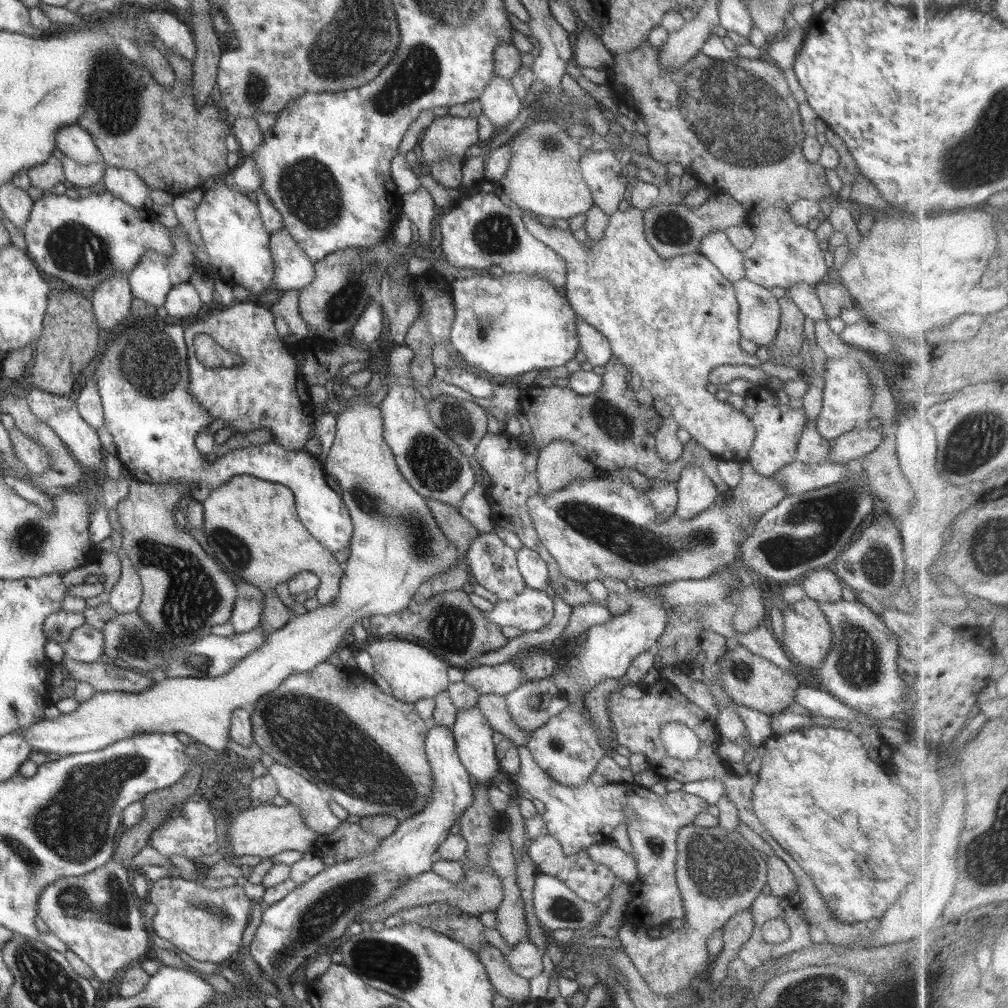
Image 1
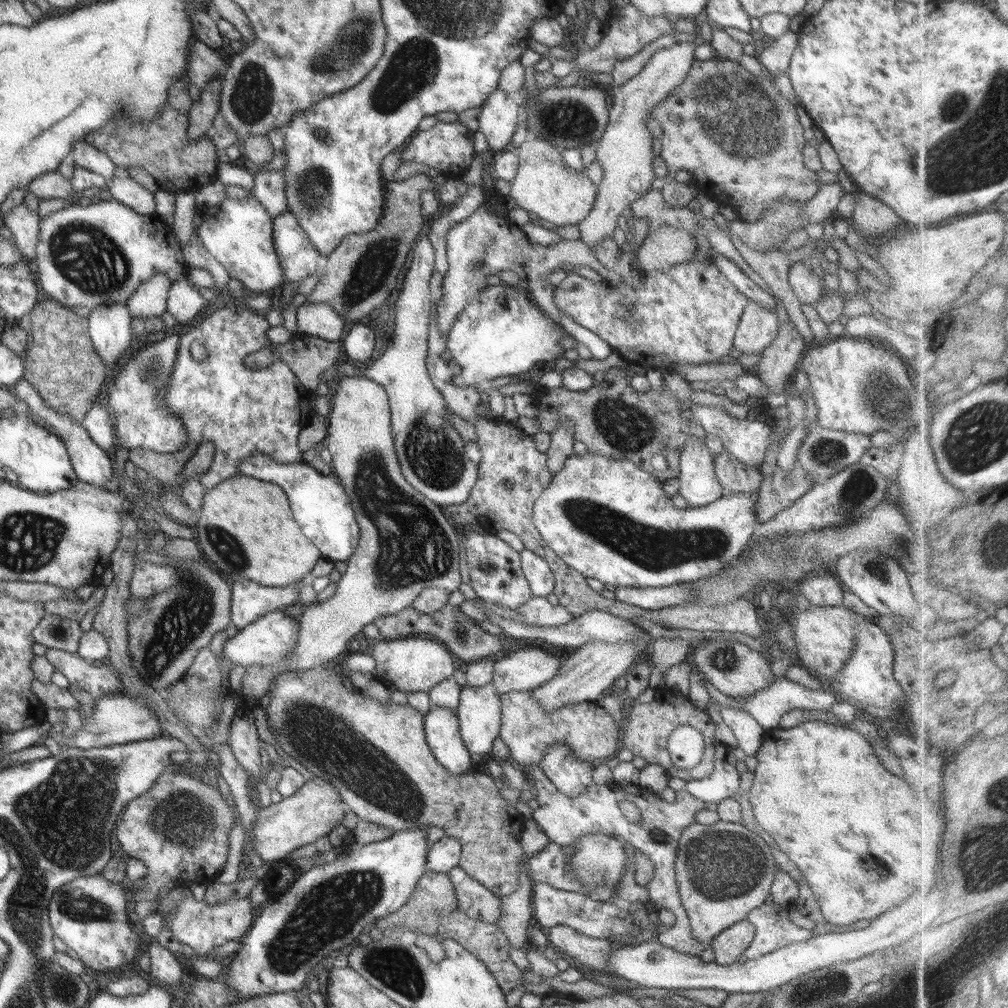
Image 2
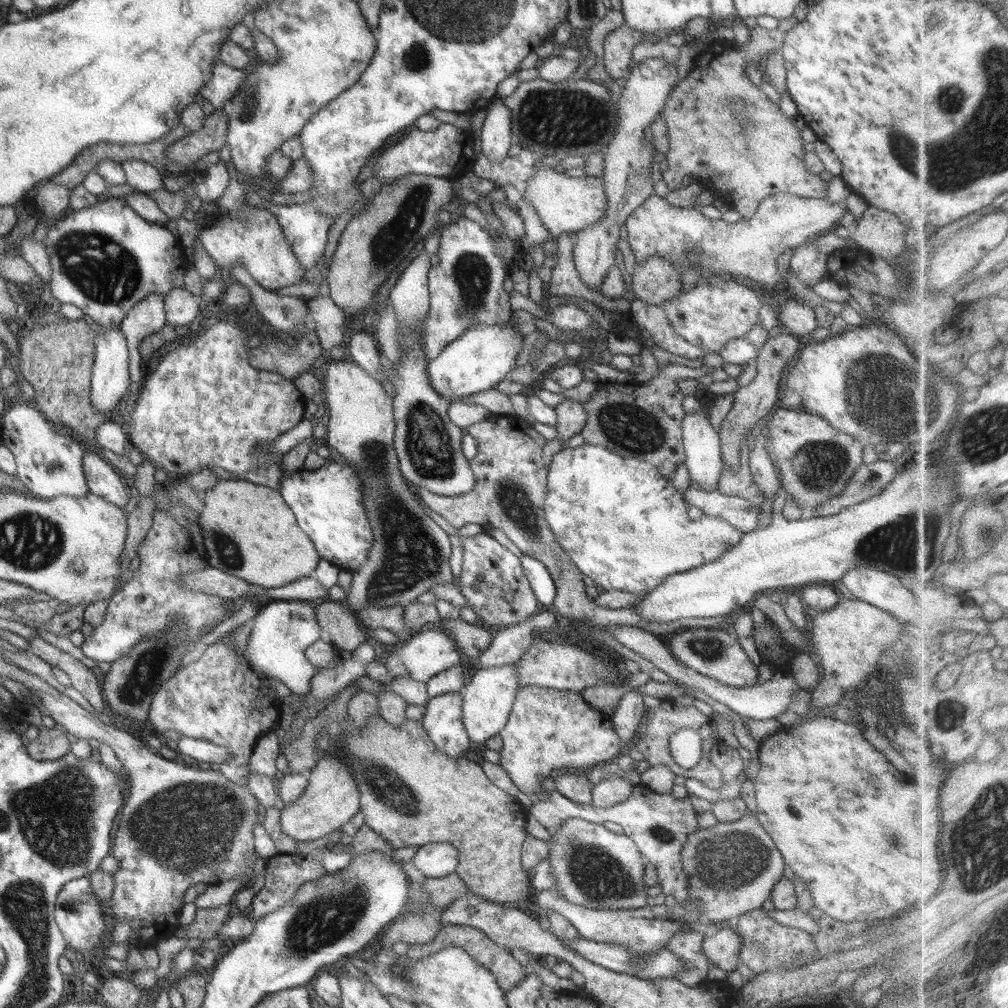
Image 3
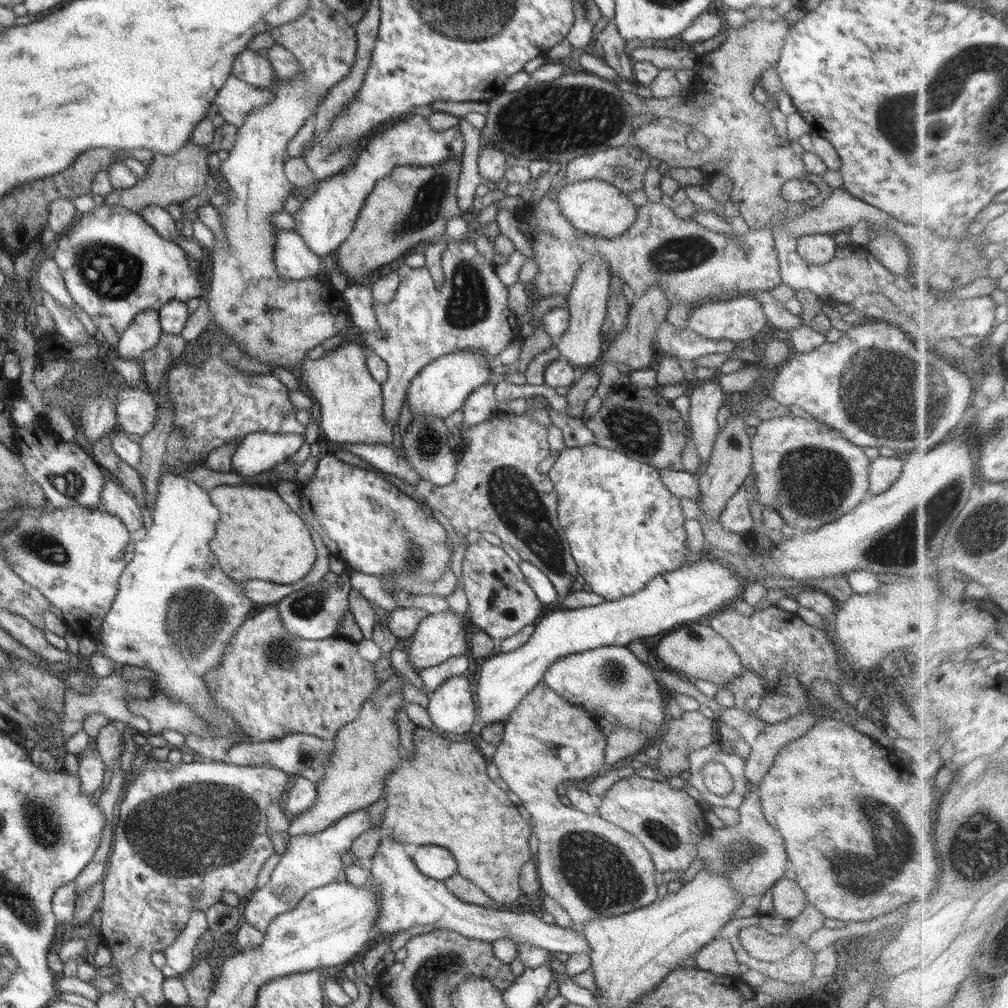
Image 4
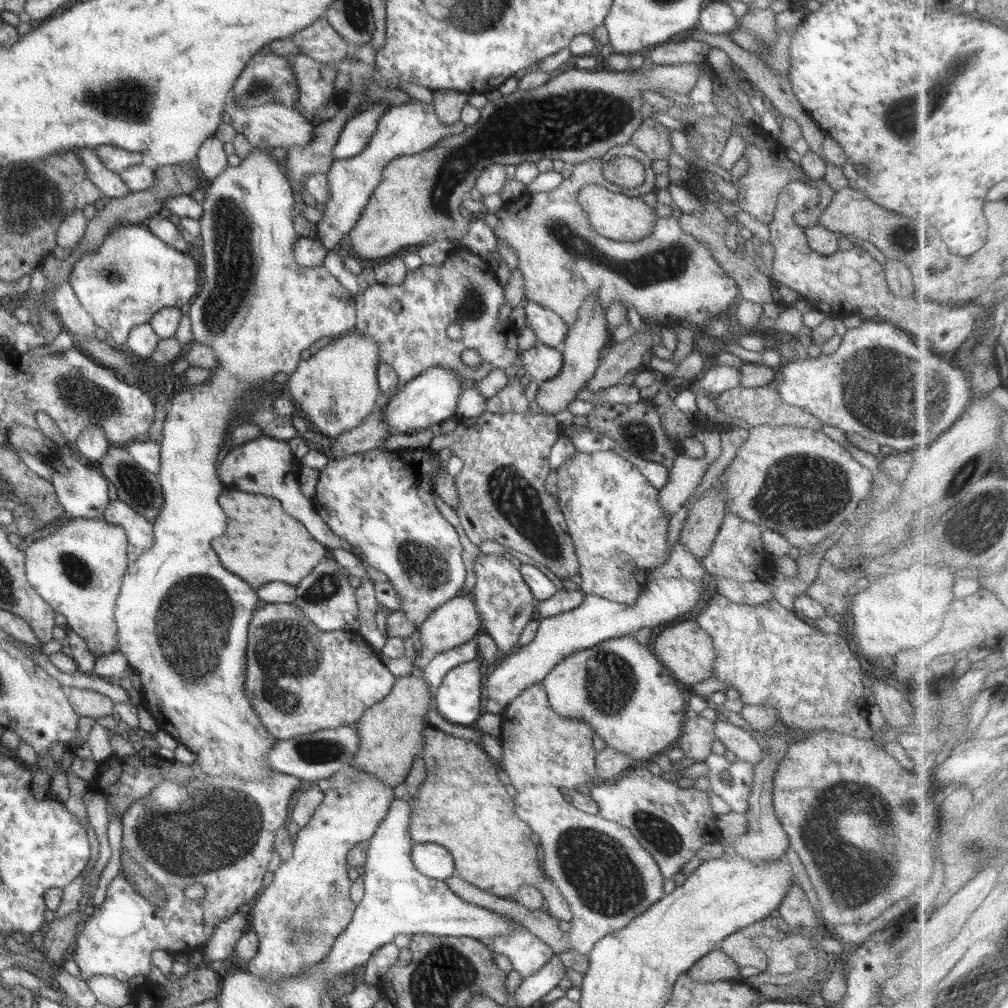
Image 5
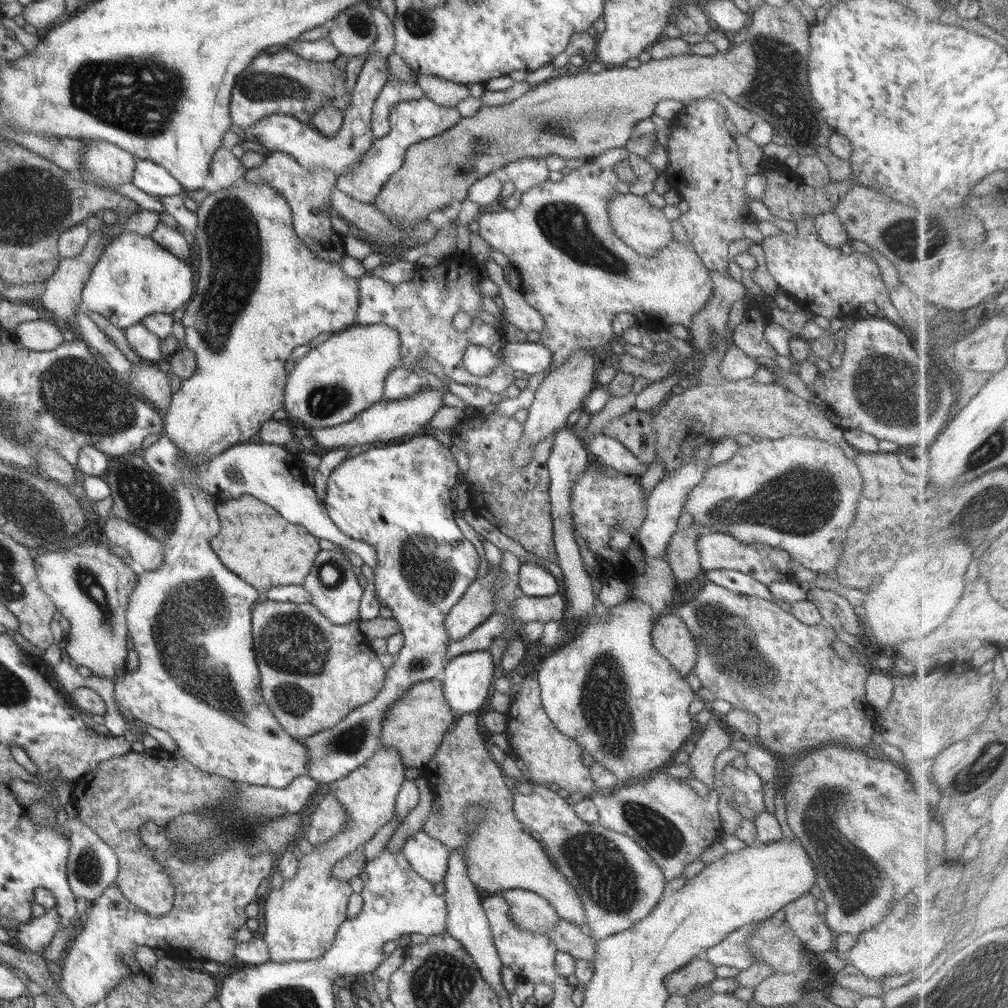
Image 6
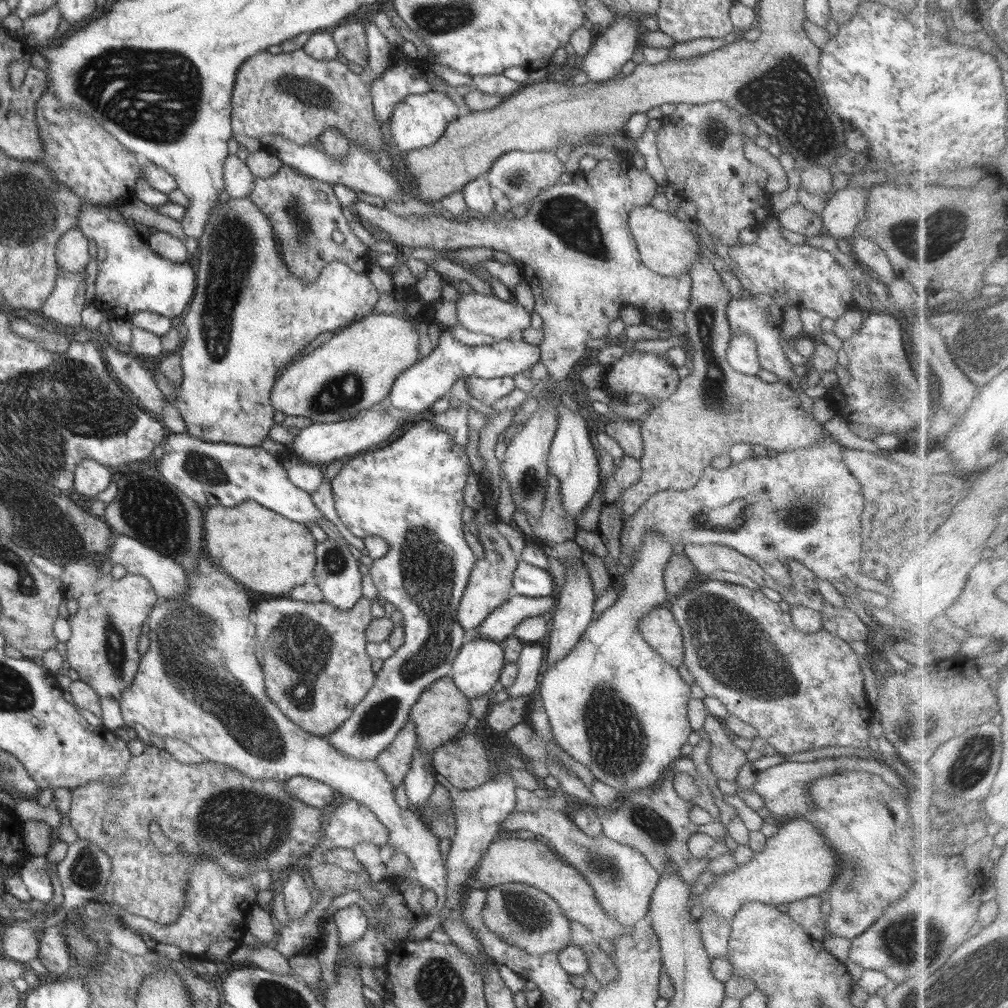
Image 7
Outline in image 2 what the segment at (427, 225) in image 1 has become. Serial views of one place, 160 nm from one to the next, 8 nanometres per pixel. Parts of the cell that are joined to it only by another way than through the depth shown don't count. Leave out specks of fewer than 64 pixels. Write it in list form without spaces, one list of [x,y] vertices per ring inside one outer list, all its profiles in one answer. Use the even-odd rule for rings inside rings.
[[[427,234],[412,247],[412,263],[394,308],[394,338],[382,356],[362,370],[387,392],[391,427],[402,474],[426,498],[438,506],[466,503],[478,478],[477,464],[464,454],[465,440],[449,422],[445,396],[432,382],[426,369],[428,326],[430,326],[430,278],[435,270],[434,249]]]

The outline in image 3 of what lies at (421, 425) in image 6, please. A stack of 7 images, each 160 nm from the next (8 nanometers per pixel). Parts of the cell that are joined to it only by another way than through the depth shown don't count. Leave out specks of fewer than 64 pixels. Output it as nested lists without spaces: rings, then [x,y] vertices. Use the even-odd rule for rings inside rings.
[[[514,319],[504,325],[471,326],[458,340],[450,342],[444,350],[427,364],[427,376],[434,392],[446,400],[461,400],[495,387],[514,369],[516,356],[521,351],[524,336]]]

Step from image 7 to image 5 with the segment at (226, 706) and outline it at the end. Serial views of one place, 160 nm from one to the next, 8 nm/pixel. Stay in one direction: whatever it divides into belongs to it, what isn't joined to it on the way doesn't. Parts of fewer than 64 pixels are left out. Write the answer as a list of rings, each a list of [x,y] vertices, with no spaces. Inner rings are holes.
[[[265,142],[258,147],[252,146],[253,150],[250,155],[241,160],[237,167],[228,166],[220,176],[213,178],[210,182],[205,184],[206,195],[205,200],[201,203],[203,208],[200,221],[200,246],[202,246],[202,272],[204,272],[204,284],[202,290],[198,292],[198,298],[194,298],[190,310],[187,313],[191,322],[191,331],[193,339],[197,343],[205,344],[214,350],[217,358],[217,367],[212,369],[212,376],[210,380],[197,385],[187,385],[183,387],[183,391],[173,394],[166,406],[166,418],[164,419],[163,431],[161,432],[160,441],[161,457],[160,457],[160,472],[157,477],[162,487],[164,503],[163,509],[158,513],[156,521],[153,523],[153,538],[154,545],[146,552],[138,553],[138,559],[128,564],[126,573],[122,578],[122,586],[116,601],[115,608],[115,621],[117,622],[116,628],[116,642],[118,647],[116,651],[120,651],[127,658],[130,666],[135,668],[136,673],[140,676],[140,686],[142,701],[140,706],[132,705],[128,701],[116,701],[113,703],[113,712],[116,712],[121,718],[121,722],[127,725],[131,731],[139,733],[139,722],[141,720],[152,722],[158,725],[159,730],[164,730],[171,734],[179,744],[184,744],[188,750],[194,753],[195,762],[194,766],[198,773],[210,776],[222,777],[238,777],[246,781],[264,781],[268,775],[276,773],[276,770],[270,770],[270,766],[265,763],[265,754],[273,748],[273,744],[277,738],[270,734],[266,727],[262,724],[256,709],[252,706],[250,699],[245,693],[245,680],[246,680],[246,651],[248,647],[248,630],[251,623],[254,610],[258,608],[260,602],[257,590],[252,588],[246,581],[242,582],[242,578],[238,578],[236,574],[228,572],[216,556],[211,543],[220,536],[226,533],[226,524],[228,518],[224,510],[219,506],[218,496],[223,491],[224,485],[217,475],[217,456],[222,450],[226,439],[233,432],[239,422],[239,414],[243,412],[238,410],[240,404],[245,404],[253,398],[254,390],[263,390],[265,387],[270,387],[272,377],[278,372],[284,372],[287,375],[292,374],[298,363],[301,361],[300,354],[302,350],[308,349],[311,344],[316,340],[328,336],[328,338],[337,339],[342,335],[356,332],[356,307],[355,296],[352,296],[347,288],[327,269],[325,263],[315,267],[305,267],[299,265],[294,256],[294,243],[299,239],[296,229],[294,229],[294,222],[292,221],[294,212],[294,197],[293,190],[285,175],[284,168],[278,164],[277,160],[273,160],[271,156],[272,147],[268,147]],[[414,843],[411,859],[416,870],[434,880],[445,881],[454,876],[453,856],[446,847],[436,843]]]

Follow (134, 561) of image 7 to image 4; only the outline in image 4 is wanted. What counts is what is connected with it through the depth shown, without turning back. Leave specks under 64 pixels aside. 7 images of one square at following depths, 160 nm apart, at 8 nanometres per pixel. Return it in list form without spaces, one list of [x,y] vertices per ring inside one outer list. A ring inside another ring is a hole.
[[[103,470],[105,485],[100,493],[101,509],[117,517],[126,526],[129,533],[146,528],[148,520],[144,510],[138,507],[132,496],[123,491],[119,480],[110,478],[110,473]]]

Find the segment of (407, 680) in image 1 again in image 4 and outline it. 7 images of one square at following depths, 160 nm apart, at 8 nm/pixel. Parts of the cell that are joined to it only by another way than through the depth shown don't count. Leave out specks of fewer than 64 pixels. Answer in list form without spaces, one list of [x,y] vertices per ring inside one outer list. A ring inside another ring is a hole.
[[[449,608],[441,613],[426,615],[414,632],[412,638],[407,641],[407,653],[412,666],[421,671],[423,668],[436,666],[452,657],[466,655],[468,640],[466,640],[466,626],[468,620],[464,615],[456,614]]]

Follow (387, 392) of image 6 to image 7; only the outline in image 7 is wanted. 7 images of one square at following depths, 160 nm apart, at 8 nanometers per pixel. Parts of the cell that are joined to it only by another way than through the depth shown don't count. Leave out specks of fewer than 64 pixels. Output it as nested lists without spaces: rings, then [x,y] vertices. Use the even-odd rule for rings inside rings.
[[[442,331],[435,348],[396,378],[386,398],[387,405],[419,417],[423,410],[431,408],[436,399],[449,396],[450,388],[457,379],[464,379],[465,376],[481,379],[513,377],[525,373],[541,360],[539,346],[526,343],[520,337],[496,340],[491,345],[469,347],[457,342],[452,331]]]

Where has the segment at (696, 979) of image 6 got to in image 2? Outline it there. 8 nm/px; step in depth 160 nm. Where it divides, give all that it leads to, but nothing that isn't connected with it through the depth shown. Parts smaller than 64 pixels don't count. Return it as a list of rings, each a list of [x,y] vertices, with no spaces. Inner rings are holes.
[[[747,919],[723,930],[709,942],[715,954],[714,963],[722,966],[735,963],[750,946],[755,934],[756,928]]]

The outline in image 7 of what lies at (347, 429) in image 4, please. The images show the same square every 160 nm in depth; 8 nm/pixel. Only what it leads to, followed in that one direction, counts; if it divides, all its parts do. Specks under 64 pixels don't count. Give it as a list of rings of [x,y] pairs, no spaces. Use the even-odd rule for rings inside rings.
[[[370,313],[359,321],[354,321],[334,332],[330,340],[312,353],[300,356],[298,361],[281,370],[270,393],[272,406],[288,416],[303,416],[314,423],[329,423],[350,420],[363,410],[385,404],[396,378],[419,361],[420,338],[416,330],[408,318],[384,313]]]

